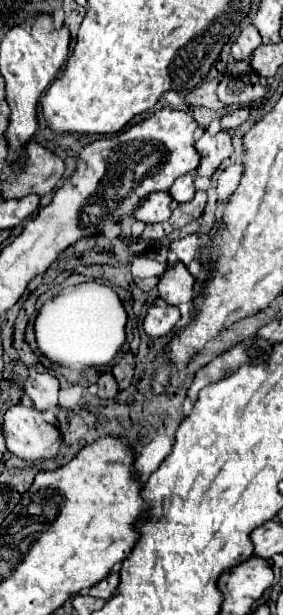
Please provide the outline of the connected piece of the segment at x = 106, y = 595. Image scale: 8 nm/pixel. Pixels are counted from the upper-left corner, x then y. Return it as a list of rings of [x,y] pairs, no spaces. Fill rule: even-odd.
[[[110,571],[108,577],[104,577],[100,583],[96,583],[94,587],[90,587],[90,595],[92,597],[100,597],[100,599],[110,599],[114,595],[118,583],[120,583],[118,571]]]

